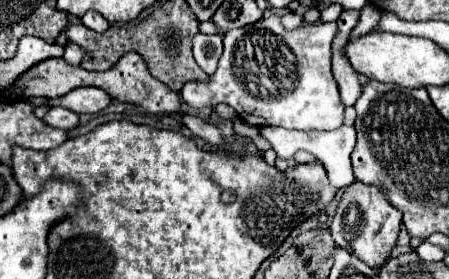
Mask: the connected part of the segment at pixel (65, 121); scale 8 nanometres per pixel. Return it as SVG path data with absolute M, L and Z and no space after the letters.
M52 108L44 120L50 124L50 126L56 126L56 128L64 128L64 130L74 130L78 126L78 114L72 112L72 110L66 110L66 108Z

